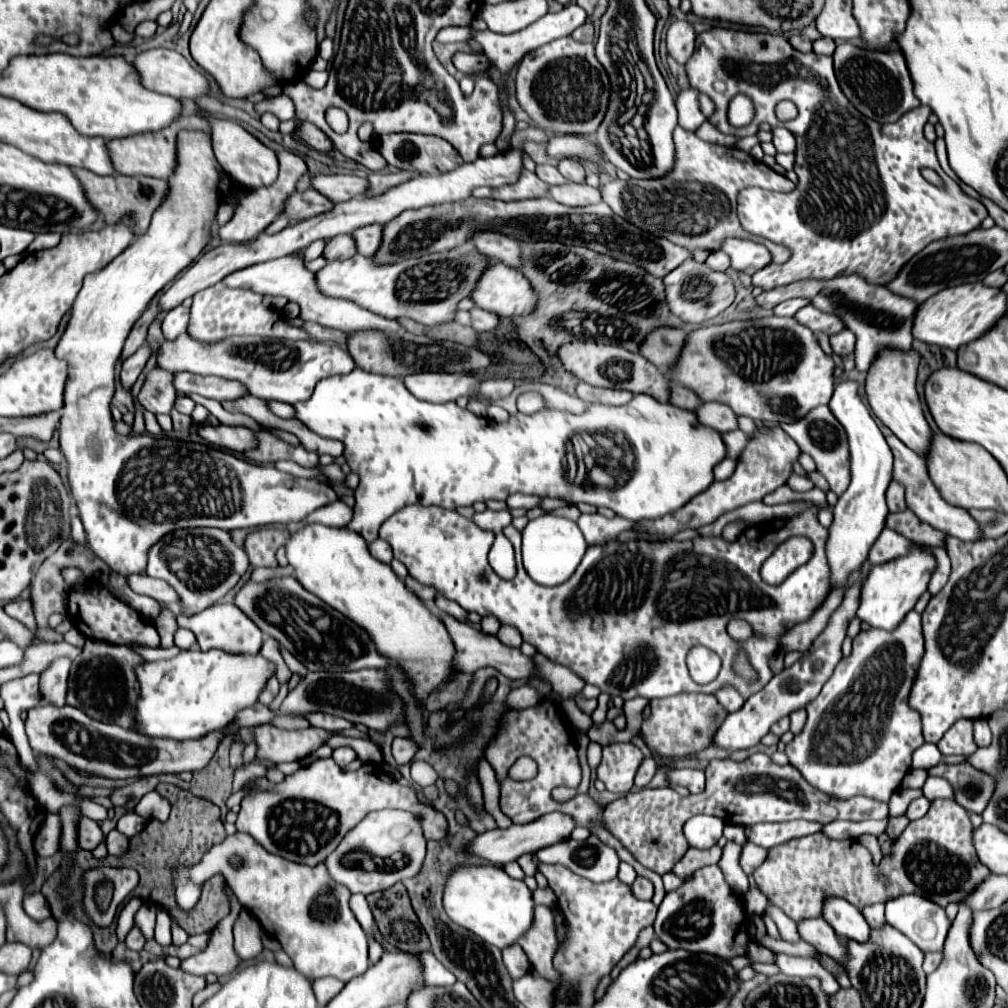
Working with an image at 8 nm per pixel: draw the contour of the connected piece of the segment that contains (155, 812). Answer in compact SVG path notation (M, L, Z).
M148 792L148 794L142 796L142 800L136 804L134 812L140 814L140 816L144 816L144 818L166 820L168 814L170 814L170 804L168 804L168 800L164 800L158 792Z

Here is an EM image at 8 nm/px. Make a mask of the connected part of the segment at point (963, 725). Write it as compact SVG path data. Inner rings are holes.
M960 720L956 722L938 742L942 754L974 754L978 750L972 736L972 722Z

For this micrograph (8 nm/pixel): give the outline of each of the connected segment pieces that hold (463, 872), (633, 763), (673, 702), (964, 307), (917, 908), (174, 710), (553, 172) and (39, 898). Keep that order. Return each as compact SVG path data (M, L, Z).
M490 864L458 868L446 882L444 910L456 924L500 950L516 944L516 940L534 924L534 900L530 888L522 880L510 878L502 868Z
M632 742L604 746L604 758L598 766L598 780L606 784L606 790L626 794L632 790L634 776L640 768L644 754Z
M676 694L660 700L652 700L652 712L642 722L642 738L652 752L666 758L686 758L698 754L710 746L710 738L728 716L726 708L706 694Z
M982 282L962 284L956 288L946 288L940 294L934 294L928 302L920 304L916 312L916 328L912 328L912 334L920 342L958 350L960 346L966 346L982 338L1004 316L1006 294L1000 288L987 287Z
M900 896L886 904L886 922L906 934L924 952L944 948L950 920L944 908L922 896Z
M190 648L170 660L140 662L134 672L140 684L134 716L138 732L148 738L184 742L224 728L238 710L252 706L274 668L260 654L232 656L222 650L202 652L200 648Z
M544 164L544 166L536 166L536 176L546 182L548 186L552 184L564 184L566 180L562 178L562 174L556 170L556 166L550 166L550 164Z
M40 892L38 894L26 894L24 910L30 914L30 918L36 918L36 920L46 920L52 916L50 904Z

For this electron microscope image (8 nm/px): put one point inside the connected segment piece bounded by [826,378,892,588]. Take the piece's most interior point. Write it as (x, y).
(860, 514)

